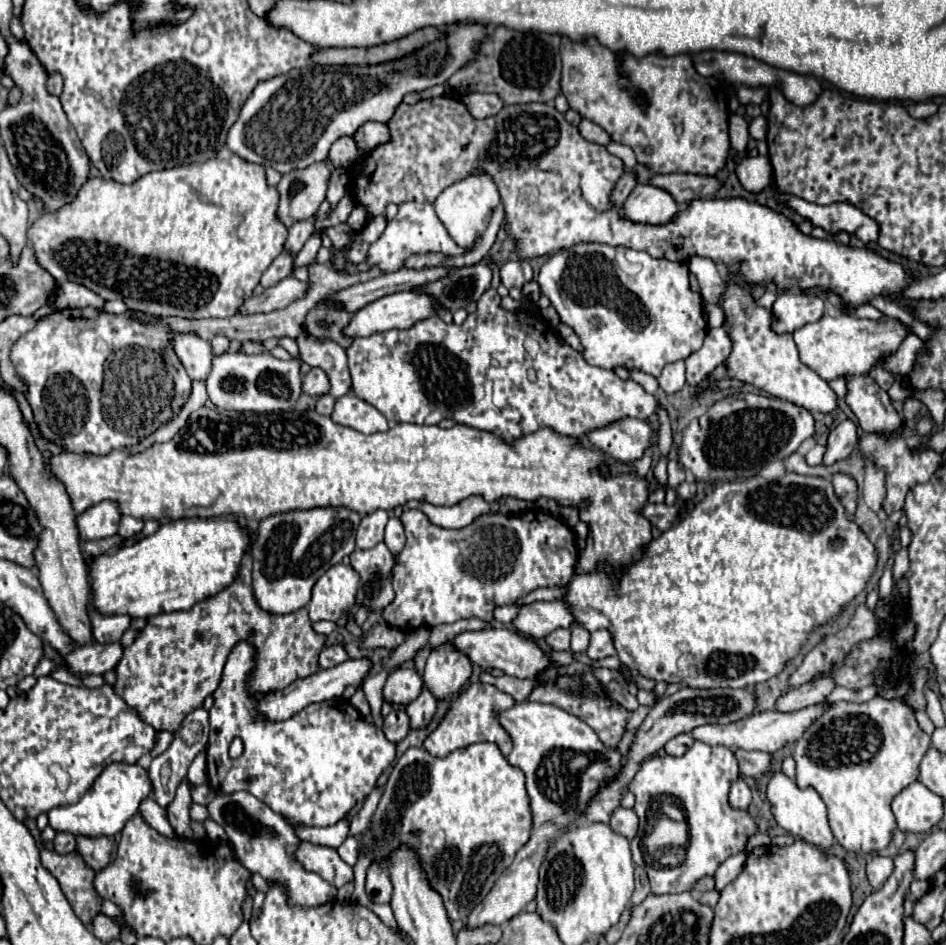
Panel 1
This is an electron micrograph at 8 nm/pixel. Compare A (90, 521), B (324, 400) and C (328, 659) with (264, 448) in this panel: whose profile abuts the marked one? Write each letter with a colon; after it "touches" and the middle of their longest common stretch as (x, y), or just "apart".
A: touches (100, 502)
B: touches (321, 414)
C: apart

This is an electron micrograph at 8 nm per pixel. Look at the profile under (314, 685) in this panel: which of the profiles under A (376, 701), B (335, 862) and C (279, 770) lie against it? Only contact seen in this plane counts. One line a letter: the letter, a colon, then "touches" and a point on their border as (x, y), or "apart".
A: touches (364, 693)
B: apart
C: touches (294, 714)

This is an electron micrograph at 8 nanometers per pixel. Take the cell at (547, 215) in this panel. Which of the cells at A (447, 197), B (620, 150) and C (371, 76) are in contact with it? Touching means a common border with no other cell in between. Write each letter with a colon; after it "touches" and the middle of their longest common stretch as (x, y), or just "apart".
A: touches (466, 176)
B: touches (615, 156)
C: touches (393, 113)

